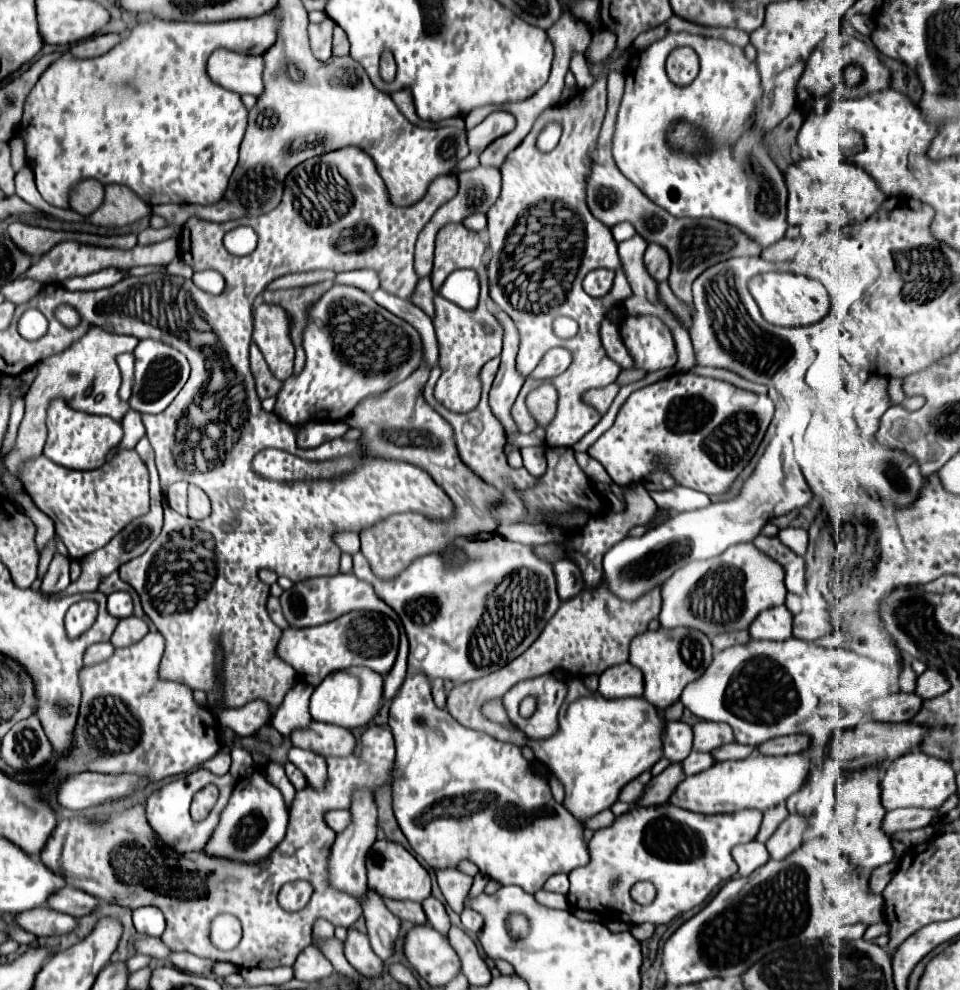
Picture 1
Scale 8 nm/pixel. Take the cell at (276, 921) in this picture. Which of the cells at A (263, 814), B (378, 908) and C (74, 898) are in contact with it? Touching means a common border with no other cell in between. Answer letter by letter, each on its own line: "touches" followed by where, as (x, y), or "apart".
A: touches (259, 860)
B: touches (361, 909)
C: touches (84, 891)

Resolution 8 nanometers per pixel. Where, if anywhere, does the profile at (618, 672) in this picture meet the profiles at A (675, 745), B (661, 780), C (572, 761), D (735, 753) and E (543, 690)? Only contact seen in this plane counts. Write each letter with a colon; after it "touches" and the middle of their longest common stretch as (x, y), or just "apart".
A: apart
B: apart
C: touches (618, 697)
D: apart
E: apart

